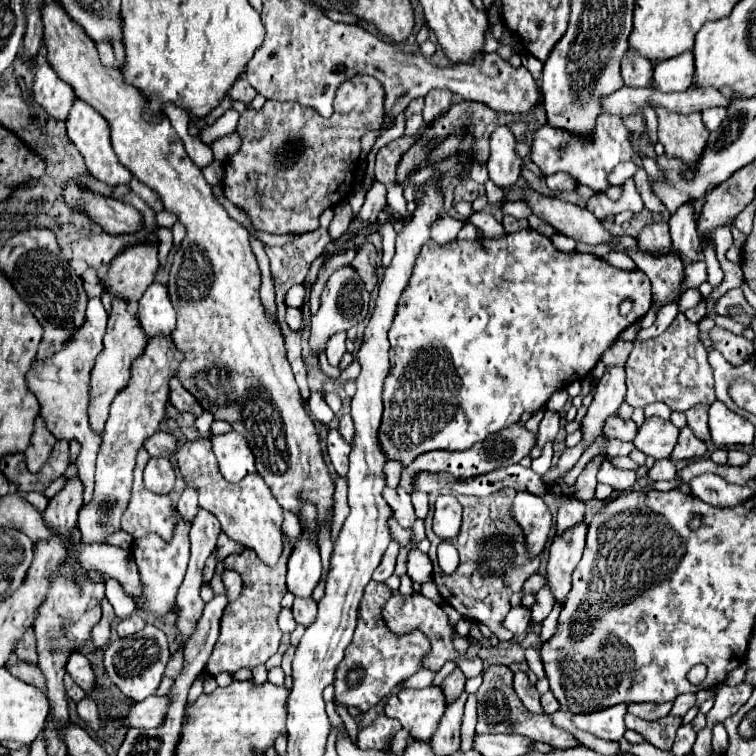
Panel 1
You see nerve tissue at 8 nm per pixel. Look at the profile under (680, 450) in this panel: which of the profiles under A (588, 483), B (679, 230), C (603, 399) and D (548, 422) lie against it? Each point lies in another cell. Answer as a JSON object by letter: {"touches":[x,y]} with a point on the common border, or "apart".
{"A":"apart","B":"apart","C":"apart","D":"apart"}

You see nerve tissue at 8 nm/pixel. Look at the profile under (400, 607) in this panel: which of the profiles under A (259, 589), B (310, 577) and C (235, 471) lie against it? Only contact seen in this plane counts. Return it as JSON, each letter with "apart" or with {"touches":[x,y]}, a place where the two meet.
{"A":"apart","B":"apart","C":"apart"}

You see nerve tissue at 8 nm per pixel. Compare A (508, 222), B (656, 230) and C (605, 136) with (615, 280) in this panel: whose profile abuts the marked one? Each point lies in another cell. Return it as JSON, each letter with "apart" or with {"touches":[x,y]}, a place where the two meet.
{"A":{"touches":[516,231]},"B":"apart","C":"apart"}

